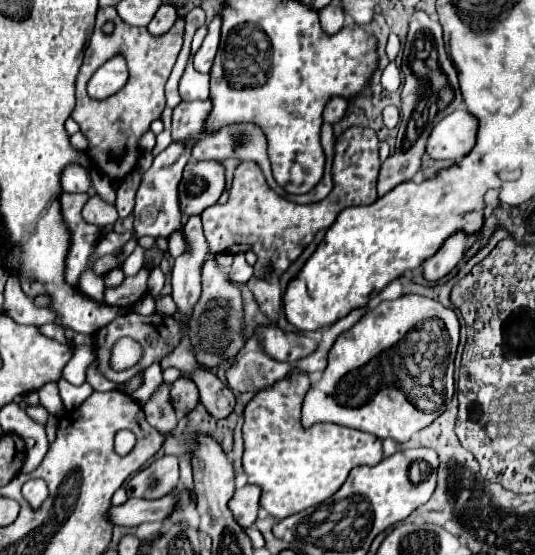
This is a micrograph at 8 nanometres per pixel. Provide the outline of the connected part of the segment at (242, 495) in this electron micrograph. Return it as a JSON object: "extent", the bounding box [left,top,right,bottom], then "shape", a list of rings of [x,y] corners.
{"extent":[229,485,259,529],"shape":[[[245,485],[243,489],[237,489],[233,499],[229,501],[229,509],[235,517],[235,521],[247,529],[255,523],[257,519],[257,511],[259,511],[259,487],[253,487],[253,485]]]}

